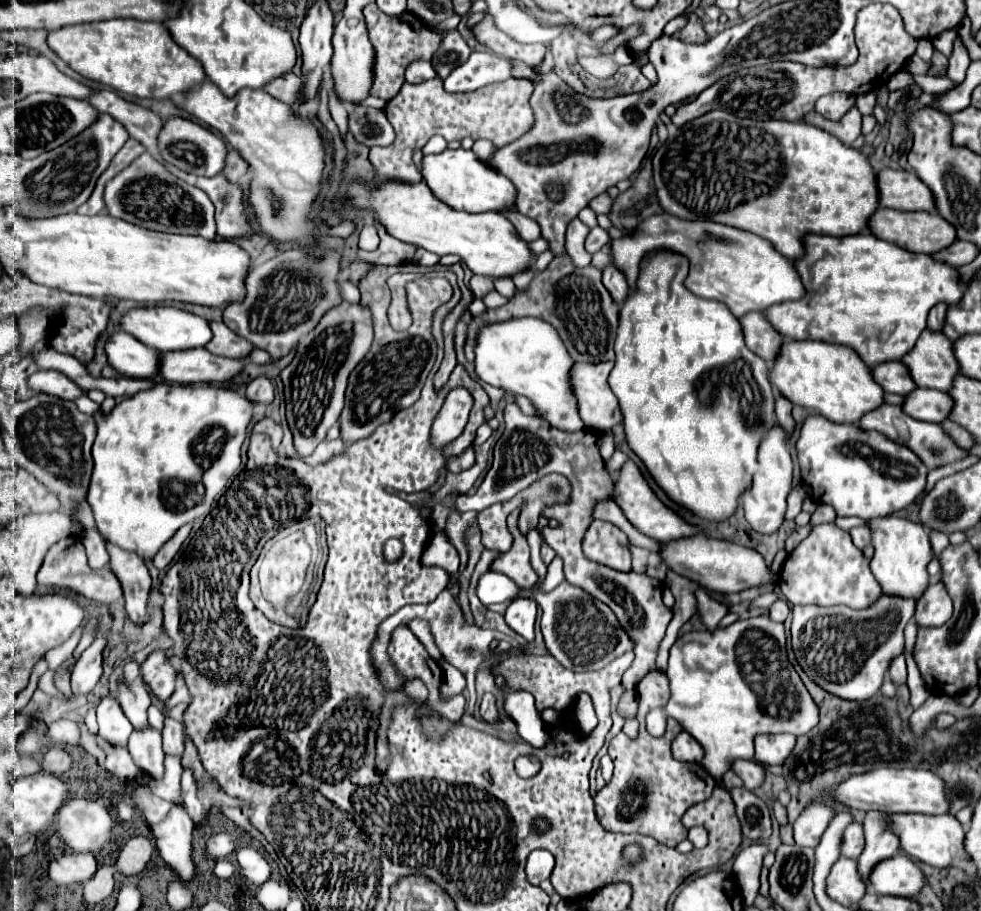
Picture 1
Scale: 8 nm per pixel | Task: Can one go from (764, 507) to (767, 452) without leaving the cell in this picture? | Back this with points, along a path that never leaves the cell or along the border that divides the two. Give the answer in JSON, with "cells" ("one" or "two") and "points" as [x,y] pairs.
{"cells":"one","points":[[764,506]]}

